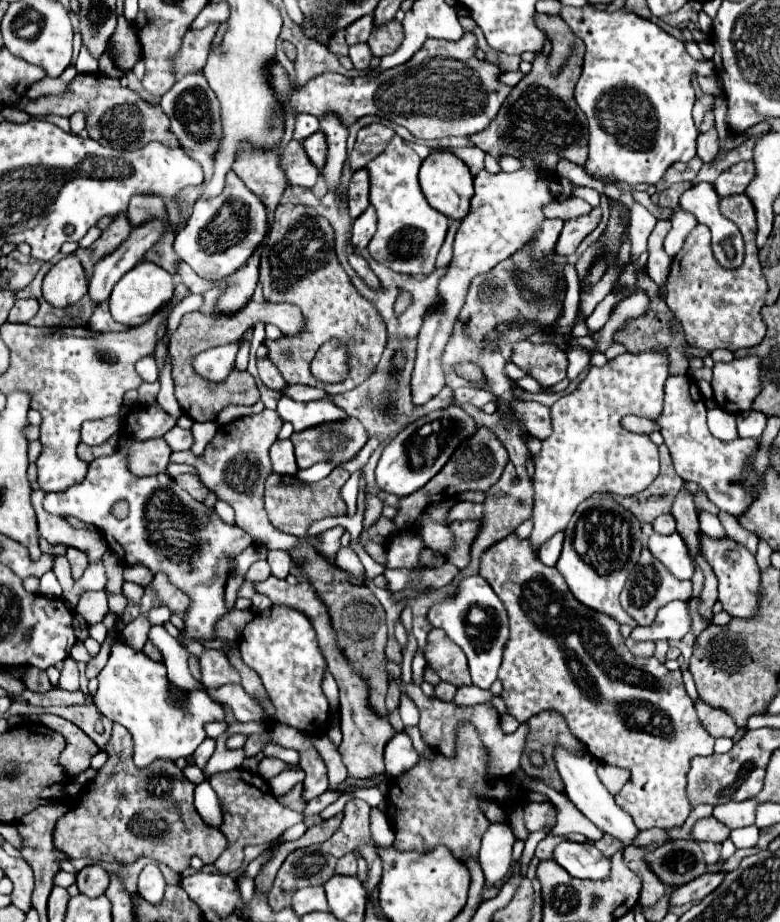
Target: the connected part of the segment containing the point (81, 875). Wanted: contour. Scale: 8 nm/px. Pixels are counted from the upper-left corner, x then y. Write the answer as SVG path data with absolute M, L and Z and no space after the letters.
M89 865L77 873L77 887L87 897L99 897L109 885L109 875L99 865Z

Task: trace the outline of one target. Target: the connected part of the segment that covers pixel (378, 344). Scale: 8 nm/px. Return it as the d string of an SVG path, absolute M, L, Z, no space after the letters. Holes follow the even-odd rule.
M291 203L277 207L273 229L261 251L259 281L263 285L265 301L297 305L305 315L303 333L295 337L283 335L277 341L265 341L269 347L269 359L279 367L287 383L323 387L329 395L337 395L361 385L373 375L387 343L385 323L377 309L351 285L333 251L333 229L329 221L321 217L313 207ZM331 337L347 341L349 345L349 373L341 383L323 383L315 379L309 369L319 345Z

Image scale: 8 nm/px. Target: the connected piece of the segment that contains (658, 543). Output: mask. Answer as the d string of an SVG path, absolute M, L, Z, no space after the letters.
M653 533L649 537L649 549L677 579L691 579L695 571L695 559L693 555L689 555L689 549L685 547L685 541L681 539L681 535Z

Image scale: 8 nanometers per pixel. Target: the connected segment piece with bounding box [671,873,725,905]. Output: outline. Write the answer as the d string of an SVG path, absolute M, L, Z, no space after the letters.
M705 873L697 879L693 879L693 883L681 885L679 889L673 891L671 905L685 905L685 903L701 901L703 897L707 897L711 891L717 889L717 885L723 881L723 877L725 877L725 873Z

